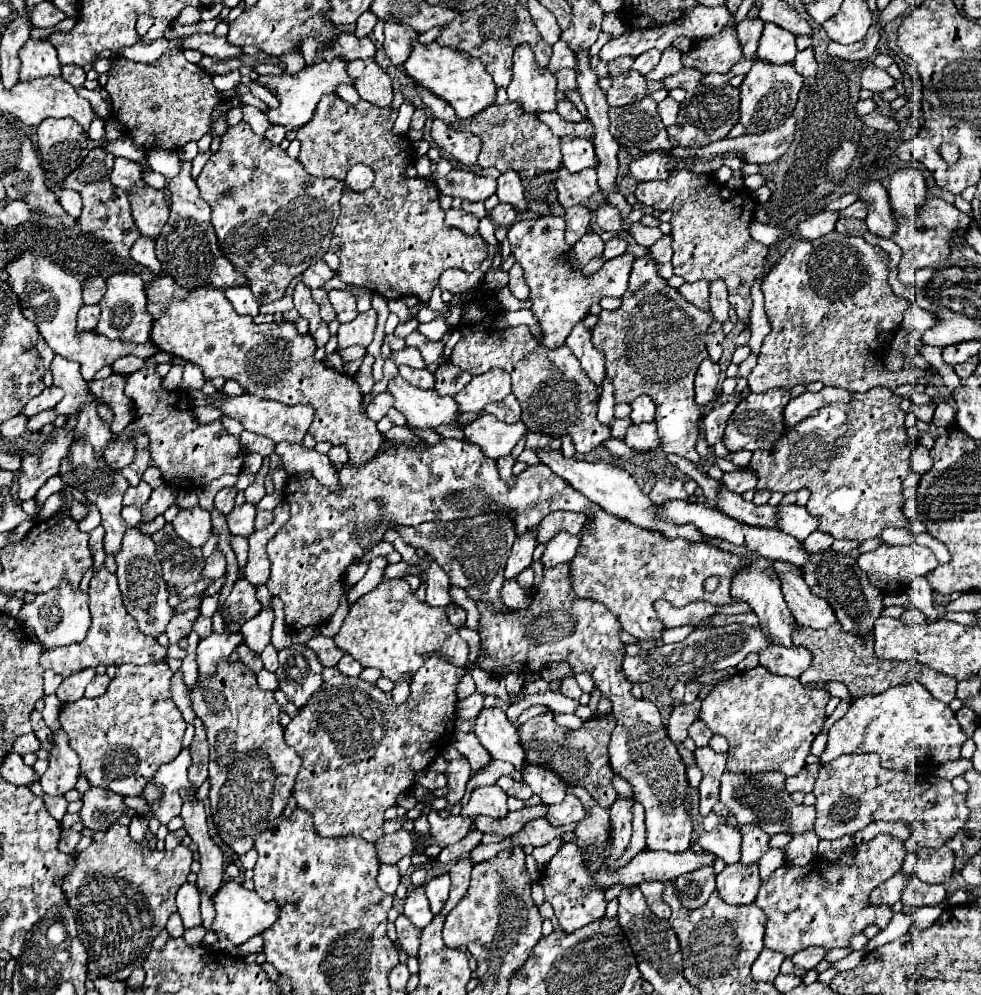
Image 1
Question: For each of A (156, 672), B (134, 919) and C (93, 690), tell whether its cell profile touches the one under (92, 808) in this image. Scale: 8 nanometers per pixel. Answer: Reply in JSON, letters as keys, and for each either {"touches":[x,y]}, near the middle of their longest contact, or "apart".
{"A":{"touches":[108,789]},"B":{"touches":[110,826]},"C":"apart"}

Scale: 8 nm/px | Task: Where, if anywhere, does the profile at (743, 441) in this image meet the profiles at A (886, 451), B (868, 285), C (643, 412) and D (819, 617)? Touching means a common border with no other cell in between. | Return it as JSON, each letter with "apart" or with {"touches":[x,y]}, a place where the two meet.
{"A":{"touches":[772,445]},"B":{"touches":[768,390]},"C":"apart","D":"apart"}

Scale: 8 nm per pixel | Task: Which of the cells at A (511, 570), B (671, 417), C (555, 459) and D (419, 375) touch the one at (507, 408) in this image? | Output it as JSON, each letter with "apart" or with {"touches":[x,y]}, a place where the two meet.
{"A":"apart","B":"apart","C":"apart","D":"apart"}

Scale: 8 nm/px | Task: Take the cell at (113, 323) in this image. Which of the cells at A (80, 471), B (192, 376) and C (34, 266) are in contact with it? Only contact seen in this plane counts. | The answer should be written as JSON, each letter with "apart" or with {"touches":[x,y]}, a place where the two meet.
{"A":"apart","B":"apart","C":{"touches":[118,339]}}

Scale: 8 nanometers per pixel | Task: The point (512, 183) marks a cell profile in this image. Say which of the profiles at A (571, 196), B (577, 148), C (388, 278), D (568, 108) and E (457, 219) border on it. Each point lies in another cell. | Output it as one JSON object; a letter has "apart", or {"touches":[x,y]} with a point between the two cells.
{"A":"apart","B":"apart","C":"apart","D":"apart","E":"apart"}

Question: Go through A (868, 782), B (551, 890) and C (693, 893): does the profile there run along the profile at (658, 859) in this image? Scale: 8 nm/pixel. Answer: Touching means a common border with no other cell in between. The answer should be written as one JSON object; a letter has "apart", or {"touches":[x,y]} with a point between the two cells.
{"A":"apart","B":{"touches":[594,885]},"C":{"touches":[693,870]}}

